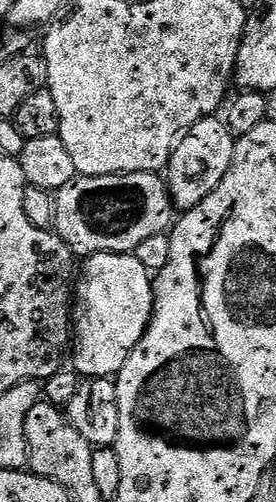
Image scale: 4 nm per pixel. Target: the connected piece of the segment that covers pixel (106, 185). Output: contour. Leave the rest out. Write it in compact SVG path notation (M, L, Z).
M132 172L112 176L75 176L64 188L56 192L56 220L54 230L62 243L76 256L92 254L133 254L135 248L148 236L165 234L175 221L174 201L170 199L170 189L161 173Z

